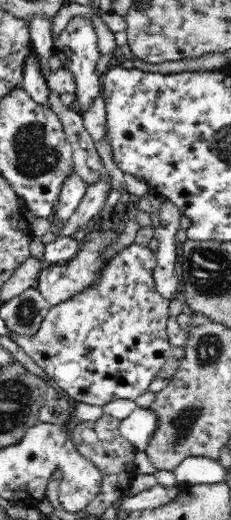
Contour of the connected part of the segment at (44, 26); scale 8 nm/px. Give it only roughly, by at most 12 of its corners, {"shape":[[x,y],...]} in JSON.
{"shape":[[32,17],[31,49],[48,77],[53,55],[52,17]]}

